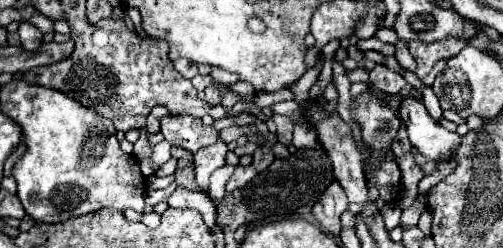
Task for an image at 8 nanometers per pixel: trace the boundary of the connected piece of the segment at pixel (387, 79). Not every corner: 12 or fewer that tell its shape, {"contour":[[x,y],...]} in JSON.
{"contour":[[384,65],[370,71],[380,91],[422,97],[404,77]]}

